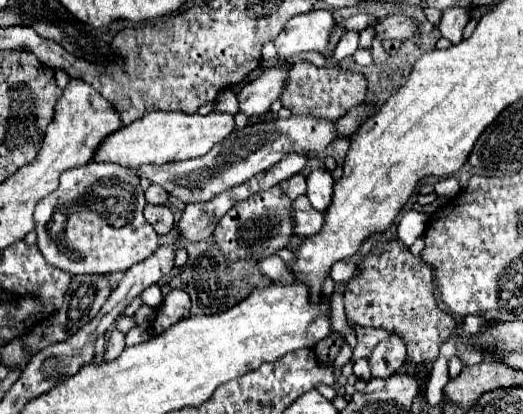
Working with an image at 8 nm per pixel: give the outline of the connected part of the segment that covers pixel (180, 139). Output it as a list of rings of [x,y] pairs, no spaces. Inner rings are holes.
[[[147,112],[143,118],[135,120],[133,124],[123,126],[119,130],[115,130],[113,134],[109,134],[107,140],[103,140],[97,148],[97,152],[93,154],[93,162],[115,162],[115,164],[119,164],[123,168],[131,168],[131,170],[139,170],[145,164],[153,164],[153,166],[173,164],[179,160],[207,154],[217,142],[221,142],[225,136],[229,136],[231,130],[233,130],[233,116],[231,114],[209,112],[209,114],[201,116],[201,114],[183,114],[183,112]]]

